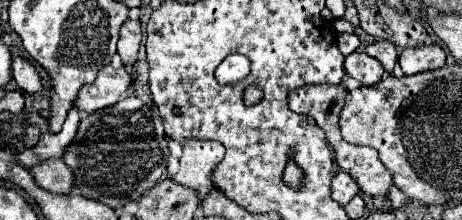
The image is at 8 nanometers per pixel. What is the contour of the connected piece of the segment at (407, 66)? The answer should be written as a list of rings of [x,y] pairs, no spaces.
[[[420,45],[412,49],[404,49],[398,57],[398,65],[402,67],[404,75],[416,75],[430,69],[440,69],[446,65],[446,53],[440,45]]]

